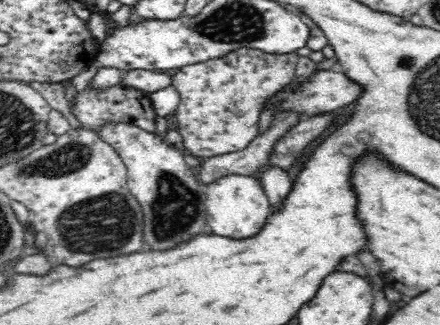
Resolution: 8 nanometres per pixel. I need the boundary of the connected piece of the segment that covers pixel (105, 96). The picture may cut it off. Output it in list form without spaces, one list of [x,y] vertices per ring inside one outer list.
[[[90,82],[84,91],[74,97],[76,103],[72,107],[72,112],[81,125],[91,132],[96,132],[100,127],[104,127],[106,123],[115,121],[116,123],[134,124],[146,131],[155,133],[157,115],[148,95],[148,92],[126,85],[115,85],[113,88],[108,87],[108,89],[98,91]]]

